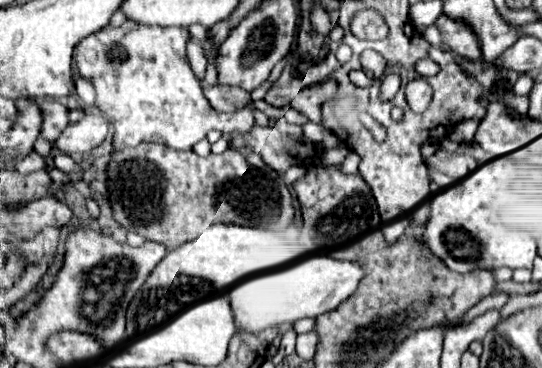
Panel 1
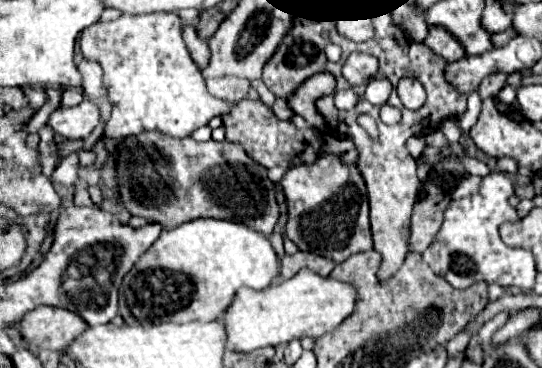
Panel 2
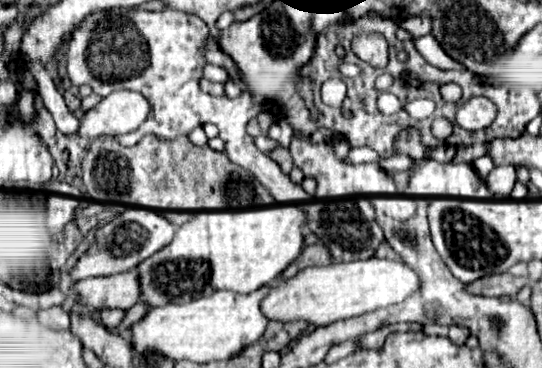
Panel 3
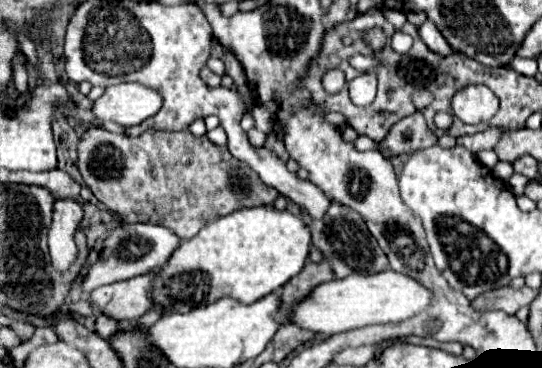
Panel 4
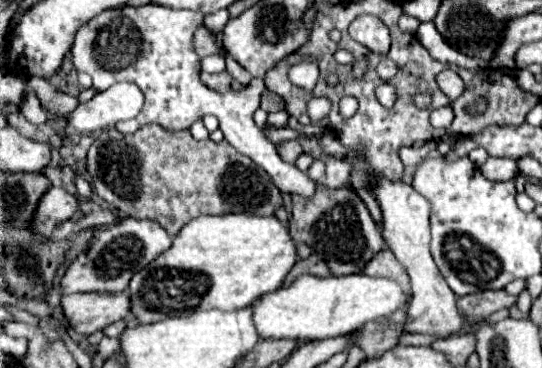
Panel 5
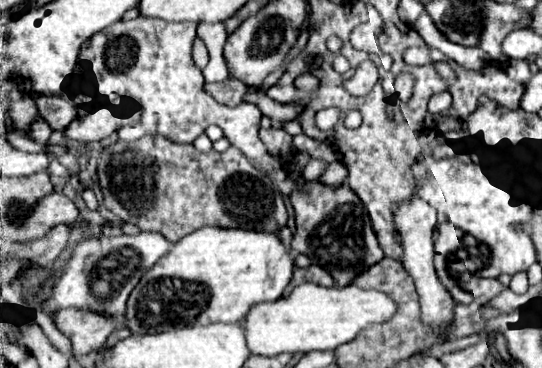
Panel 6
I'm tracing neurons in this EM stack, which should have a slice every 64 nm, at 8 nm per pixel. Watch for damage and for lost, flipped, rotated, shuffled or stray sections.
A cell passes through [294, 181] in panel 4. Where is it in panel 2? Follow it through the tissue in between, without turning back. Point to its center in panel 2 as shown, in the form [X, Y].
[153, 84]

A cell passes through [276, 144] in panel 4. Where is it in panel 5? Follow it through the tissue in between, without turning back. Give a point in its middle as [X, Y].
[289, 151]

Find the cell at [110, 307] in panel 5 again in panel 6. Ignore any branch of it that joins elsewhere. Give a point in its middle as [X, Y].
[87, 331]

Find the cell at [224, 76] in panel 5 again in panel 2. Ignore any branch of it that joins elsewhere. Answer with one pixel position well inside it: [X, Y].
[231, 89]

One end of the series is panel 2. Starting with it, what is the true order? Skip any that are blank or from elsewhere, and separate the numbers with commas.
2, 1, 6, 5, 3, 4

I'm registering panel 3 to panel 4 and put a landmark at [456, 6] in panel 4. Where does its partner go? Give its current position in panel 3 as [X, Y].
[456, 17]

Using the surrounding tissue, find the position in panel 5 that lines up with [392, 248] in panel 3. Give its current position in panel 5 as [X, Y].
[391, 263]

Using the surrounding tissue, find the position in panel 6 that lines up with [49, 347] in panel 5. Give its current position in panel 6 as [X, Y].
[52, 358]

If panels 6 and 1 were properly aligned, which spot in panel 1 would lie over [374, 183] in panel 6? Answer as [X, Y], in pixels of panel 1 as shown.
[382, 176]

